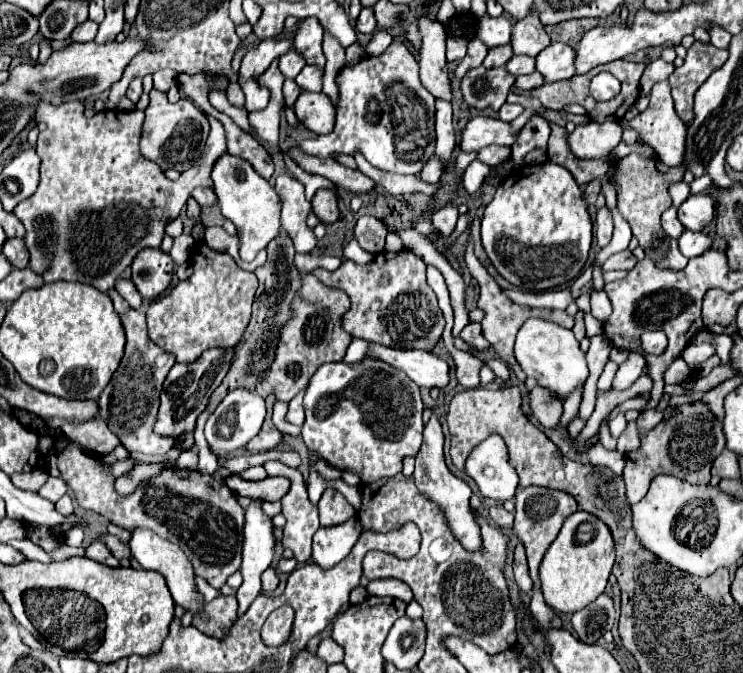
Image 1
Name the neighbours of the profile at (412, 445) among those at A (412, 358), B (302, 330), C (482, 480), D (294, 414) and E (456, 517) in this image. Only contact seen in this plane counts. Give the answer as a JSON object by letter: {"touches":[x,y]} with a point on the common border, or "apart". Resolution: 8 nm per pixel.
{"A":{"touches":[395,367]},"B":{"touches":[317,369]},"C":"apart","D":{"touches":[303,408]},"E":{"touches":[422,441]}}

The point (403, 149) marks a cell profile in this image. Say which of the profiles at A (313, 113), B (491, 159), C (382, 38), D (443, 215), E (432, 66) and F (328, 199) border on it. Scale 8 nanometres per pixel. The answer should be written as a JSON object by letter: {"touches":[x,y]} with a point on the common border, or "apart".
{"A":{"touches":[333,127]},"B":"apart","C":{"touches":[383,52]},"D":"apart","E":{"touches":[423,84]},"F":"apart"}

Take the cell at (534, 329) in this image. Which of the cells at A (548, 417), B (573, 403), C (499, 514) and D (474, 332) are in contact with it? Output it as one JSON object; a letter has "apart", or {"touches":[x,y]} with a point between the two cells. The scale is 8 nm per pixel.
{"A":{"touches":[551,391]},"B":{"touches":[573,390]},"C":"apart","D":"apart"}

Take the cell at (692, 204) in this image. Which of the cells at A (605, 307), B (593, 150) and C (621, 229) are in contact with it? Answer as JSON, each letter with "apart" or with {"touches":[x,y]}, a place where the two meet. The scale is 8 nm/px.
{"A":"apart","B":"apart","C":"apart"}

